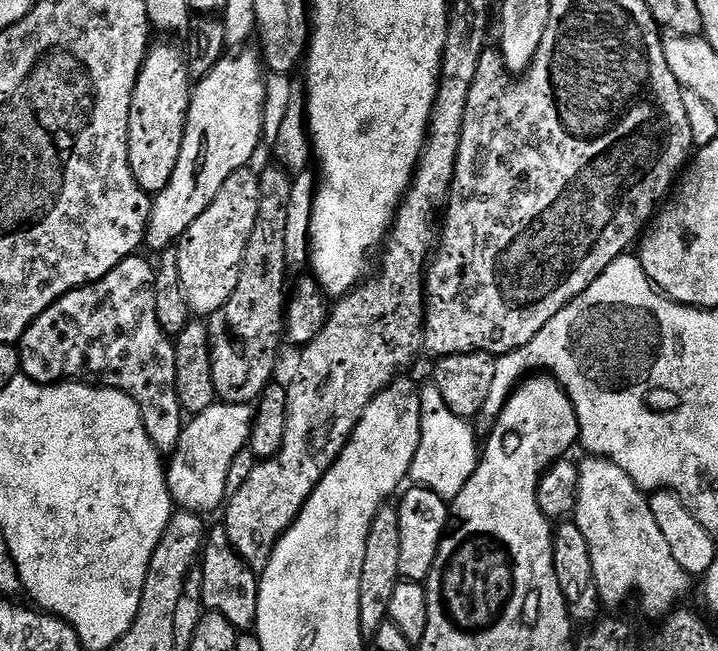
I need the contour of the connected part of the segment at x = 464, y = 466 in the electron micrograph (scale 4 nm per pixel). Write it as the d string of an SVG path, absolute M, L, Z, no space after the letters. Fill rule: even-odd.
M428 382L419 389L419 394L420 440L411 463L409 479L419 487L431 489L445 500L453 500L476 472L480 463L480 446L476 444L470 424L447 408L435 384Z

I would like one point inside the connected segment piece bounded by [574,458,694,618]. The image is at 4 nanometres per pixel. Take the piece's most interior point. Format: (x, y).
(631, 560)

